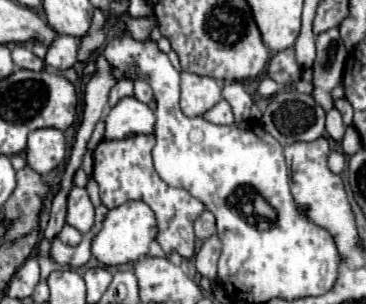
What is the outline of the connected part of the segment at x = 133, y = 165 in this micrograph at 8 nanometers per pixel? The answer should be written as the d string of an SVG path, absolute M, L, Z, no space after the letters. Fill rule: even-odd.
M136 134L124 140L102 140L94 150L94 180L100 186L100 198L106 208L116 208L126 200L146 202L158 220L158 242L164 250L176 250L180 256L190 258L194 254L194 230L192 224L206 206L190 196L184 188L168 186L152 166L152 148L156 138L152 134Z

